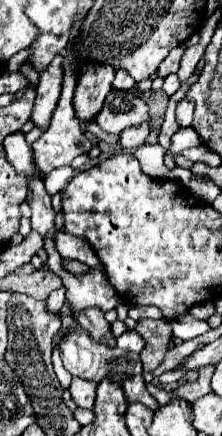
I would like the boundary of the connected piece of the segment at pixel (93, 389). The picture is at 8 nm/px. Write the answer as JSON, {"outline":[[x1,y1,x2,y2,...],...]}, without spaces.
{"outline":[[73,379,71,387,69,387,69,393,75,401,77,407,81,409,93,409,95,405,95,393,97,393,97,383,93,381,81,381,81,379]]}

